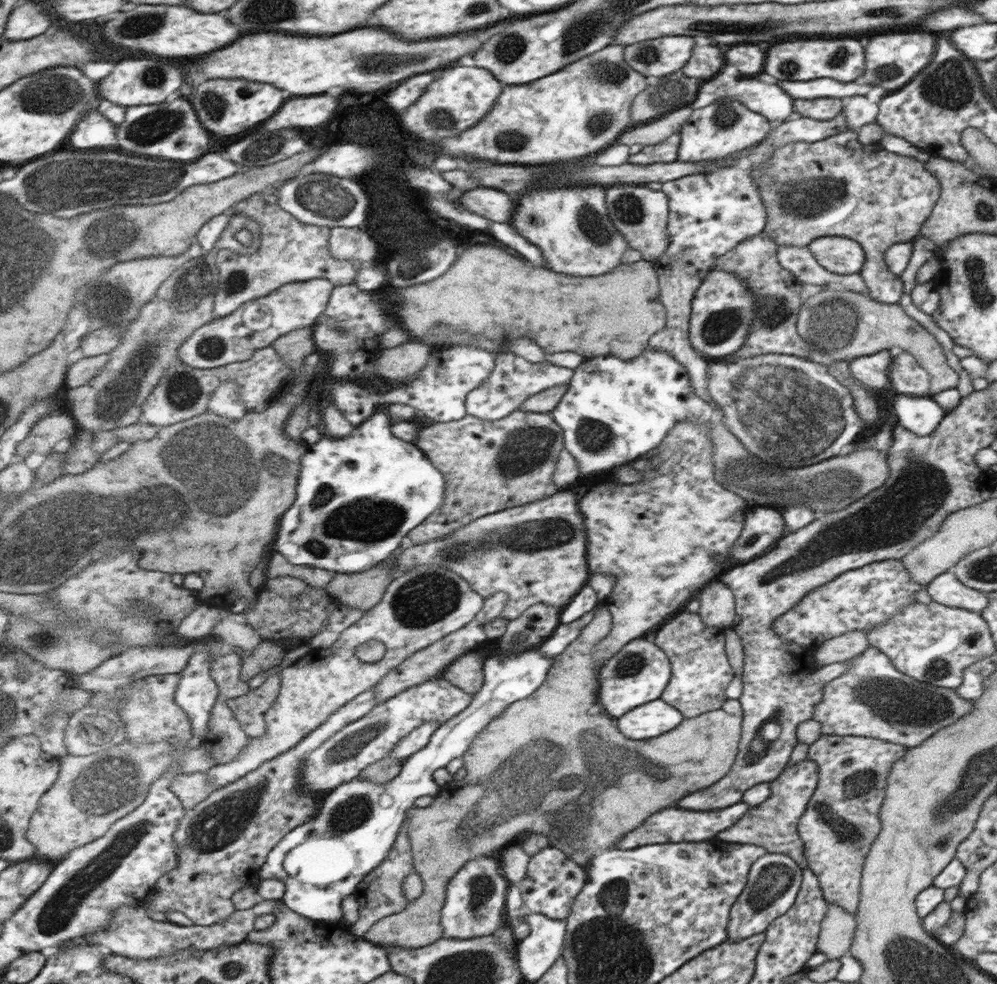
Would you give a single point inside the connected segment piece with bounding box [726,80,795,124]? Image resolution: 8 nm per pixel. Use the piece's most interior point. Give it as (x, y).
(768, 100)

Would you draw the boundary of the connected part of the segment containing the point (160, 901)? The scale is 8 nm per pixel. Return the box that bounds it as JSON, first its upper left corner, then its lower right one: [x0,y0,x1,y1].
[146,687,377,925]

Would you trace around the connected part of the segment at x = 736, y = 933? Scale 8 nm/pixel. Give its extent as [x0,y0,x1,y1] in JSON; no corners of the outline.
[726,853,802,943]

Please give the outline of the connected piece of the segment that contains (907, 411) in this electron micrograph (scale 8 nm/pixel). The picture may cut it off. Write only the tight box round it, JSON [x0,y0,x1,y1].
[892,395,947,436]

